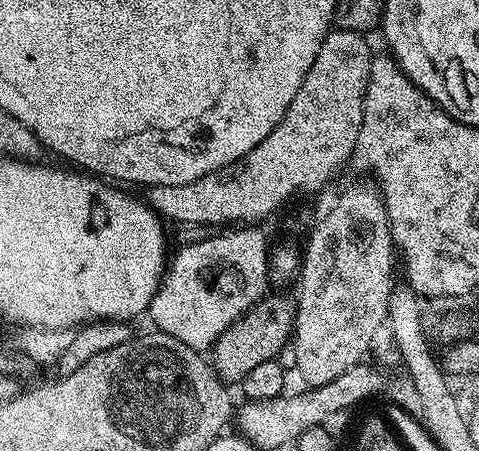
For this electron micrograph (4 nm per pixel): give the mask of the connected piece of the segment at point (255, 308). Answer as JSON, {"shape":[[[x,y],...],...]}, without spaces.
{"shape":[[[267,294],[253,305],[243,316],[228,326],[216,338],[209,352],[210,363],[215,374],[224,382],[240,382],[249,370],[255,369],[261,362],[276,359],[283,347],[288,347],[295,326],[295,311],[292,301],[283,296]]]}

